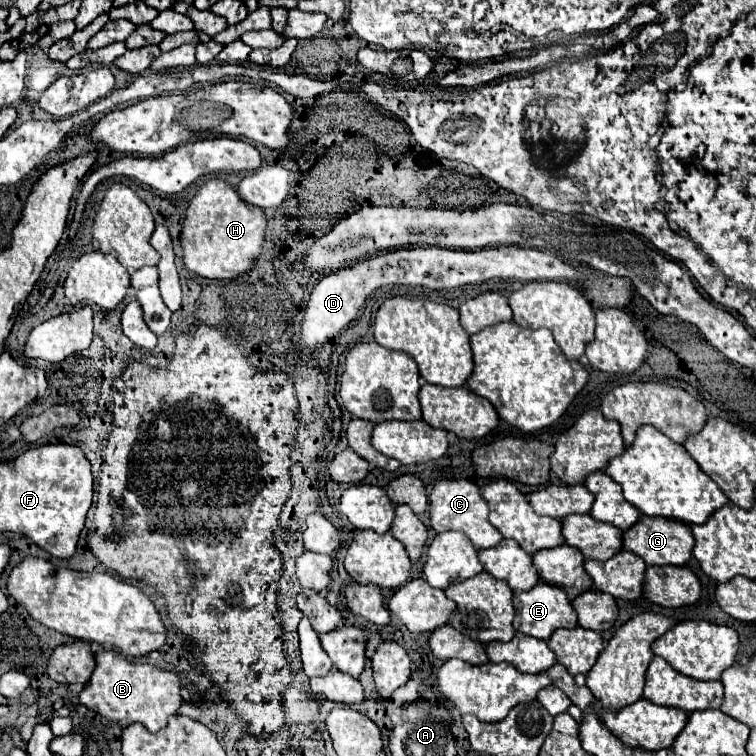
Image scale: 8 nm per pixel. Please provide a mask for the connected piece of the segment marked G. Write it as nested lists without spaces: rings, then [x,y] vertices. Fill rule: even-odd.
[[[643,515],[623,533],[623,549],[639,555],[647,565],[685,565],[693,553],[693,535],[687,523]]]

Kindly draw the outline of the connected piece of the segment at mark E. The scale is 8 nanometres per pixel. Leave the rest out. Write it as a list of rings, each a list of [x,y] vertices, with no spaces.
[[[537,583],[533,589],[529,591],[517,591],[513,595],[513,605],[515,605],[515,631],[537,637],[537,639],[549,639],[553,635],[553,631],[565,627],[565,629],[573,629],[577,625],[577,613],[571,607],[569,597],[563,593],[561,587],[557,585],[549,585],[549,583]]]

